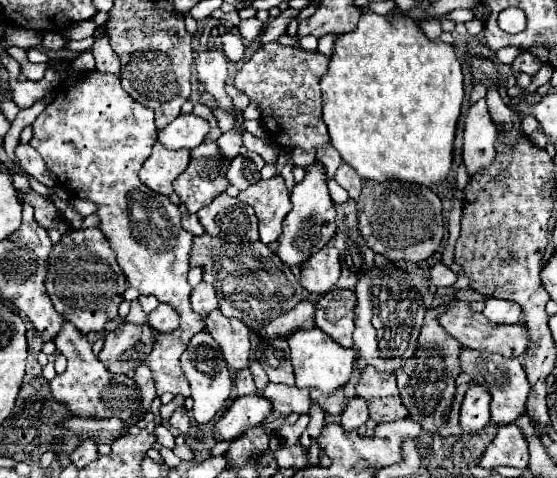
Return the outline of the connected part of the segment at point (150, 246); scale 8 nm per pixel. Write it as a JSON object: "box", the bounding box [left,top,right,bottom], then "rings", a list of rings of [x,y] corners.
{"box":[30,72,206,396],"rings":[[[88,72],[84,74],[82,82],[76,86],[64,86],[56,90],[56,98],[52,104],[46,106],[46,110],[36,118],[34,136],[30,140],[30,146],[44,158],[48,170],[56,176],[58,186],[62,186],[66,192],[70,192],[76,198],[92,200],[98,210],[102,224],[100,230],[110,242],[110,248],[116,252],[118,264],[126,274],[126,280],[132,288],[140,290],[140,294],[152,294],[158,298],[158,302],[170,304],[180,314],[180,326],[172,332],[164,332],[156,336],[154,348],[144,360],[144,364],[152,370],[154,384],[156,384],[156,396],[162,396],[166,392],[174,396],[190,396],[190,388],[186,386],[186,376],[180,368],[180,356],[188,348],[194,334],[206,330],[204,318],[196,314],[190,308],[190,284],[186,280],[190,270],[190,250],[192,250],[192,234],[186,232],[180,224],[180,210],[174,206],[168,196],[150,192],[140,180],[138,170],[142,168],[144,160],[150,156],[152,146],[156,142],[156,126],[154,126],[154,112],[142,104],[138,104],[130,94],[120,86],[120,80],[116,76],[100,76],[100,72]]]}

